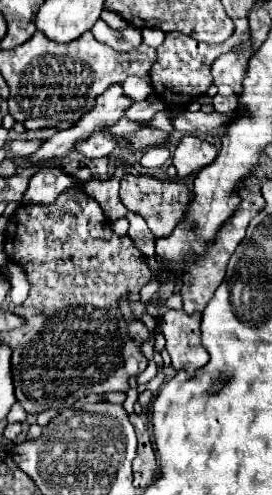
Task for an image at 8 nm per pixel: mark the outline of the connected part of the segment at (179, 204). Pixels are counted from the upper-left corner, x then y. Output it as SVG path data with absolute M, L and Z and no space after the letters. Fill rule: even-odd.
M125 175L121 181L123 205L129 207L129 211L141 215L155 237L171 235L171 229L175 229L175 225L183 217L189 195L191 189L185 185L185 181L177 181L177 179L157 179L153 175Z

